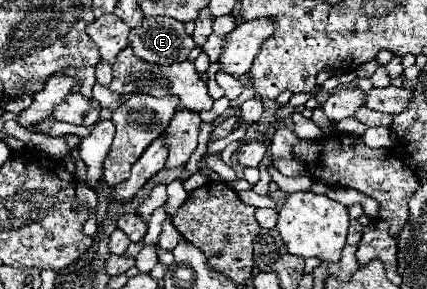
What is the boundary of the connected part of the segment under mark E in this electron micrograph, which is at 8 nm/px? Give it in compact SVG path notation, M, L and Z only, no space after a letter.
M144 18L140 28L134 28L128 36L134 54L150 64L174 64L184 62L194 48L194 40L184 32L184 24L168 18Z

